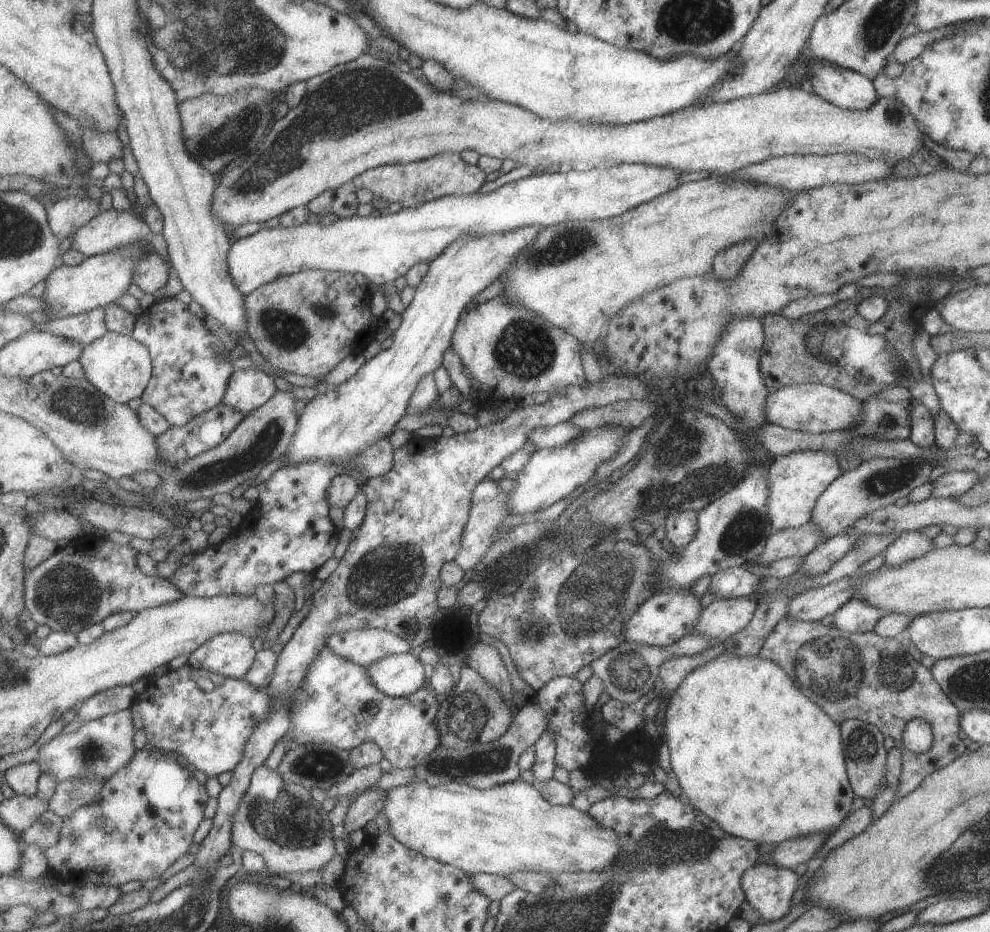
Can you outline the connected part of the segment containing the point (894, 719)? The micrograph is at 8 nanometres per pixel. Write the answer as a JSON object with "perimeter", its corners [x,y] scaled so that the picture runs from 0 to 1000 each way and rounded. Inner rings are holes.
{"perimeter":[[[793,662],[774,685],[767,706],[782,710],[802,732],[812,747],[824,753],[828,761],[847,779],[857,771],[871,773],[885,779],[893,791],[901,791],[904,803],[911,808],[911,832],[903,862],[916,851],[922,850],[935,833],[951,826],[978,807],[978,796],[970,793],[970,762],[954,746],[939,718],[924,709],[915,692],[904,685],[889,683],[882,677],[855,679],[841,671],[831,672],[828,666],[811,667]],[[922,771],[935,773],[942,784],[941,802],[933,808],[924,809],[913,802],[912,784]]]}

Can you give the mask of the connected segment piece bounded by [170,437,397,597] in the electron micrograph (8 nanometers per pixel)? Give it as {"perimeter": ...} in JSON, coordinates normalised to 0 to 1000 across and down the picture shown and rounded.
{"perimeter":[[[393,469],[384,472],[370,486],[363,488],[358,501],[341,499],[334,495],[318,495],[304,500],[287,500],[279,505],[269,517],[261,520],[264,530],[261,544],[247,555],[244,565],[234,571],[225,571],[216,577],[206,592],[195,594],[195,602],[188,607],[182,607],[176,618],[172,620],[188,638],[196,641],[218,641],[221,638],[259,638],[267,629],[278,629],[288,623],[294,616],[307,614],[309,617],[321,615],[332,602],[339,597],[339,588],[343,584],[343,570],[333,554],[334,540],[332,529],[340,512],[355,509],[358,503],[364,503],[370,510],[384,512],[399,504],[398,481]]]}

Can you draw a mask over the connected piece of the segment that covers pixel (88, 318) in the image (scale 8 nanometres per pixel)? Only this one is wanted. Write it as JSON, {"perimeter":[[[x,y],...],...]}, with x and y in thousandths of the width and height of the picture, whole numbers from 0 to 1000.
{"perimeter":[[[108,329],[69,340],[57,340],[46,348],[48,356],[89,372],[110,356]]]}

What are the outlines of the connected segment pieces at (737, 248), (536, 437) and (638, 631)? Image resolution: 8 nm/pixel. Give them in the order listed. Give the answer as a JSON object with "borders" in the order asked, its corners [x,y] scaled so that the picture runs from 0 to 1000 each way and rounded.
{"borders":[[[[755,256],[727,268],[720,282],[720,295],[726,299],[741,299],[764,266],[765,260]]],[[[573,452],[560,458],[544,458],[537,467],[536,472],[542,482],[571,481],[587,472],[591,460]]],[[[697,632],[668,634],[656,641],[641,659],[629,671],[627,685],[633,690],[647,690],[659,694],[675,694],[700,678],[700,673],[709,658],[707,643]]]]}

